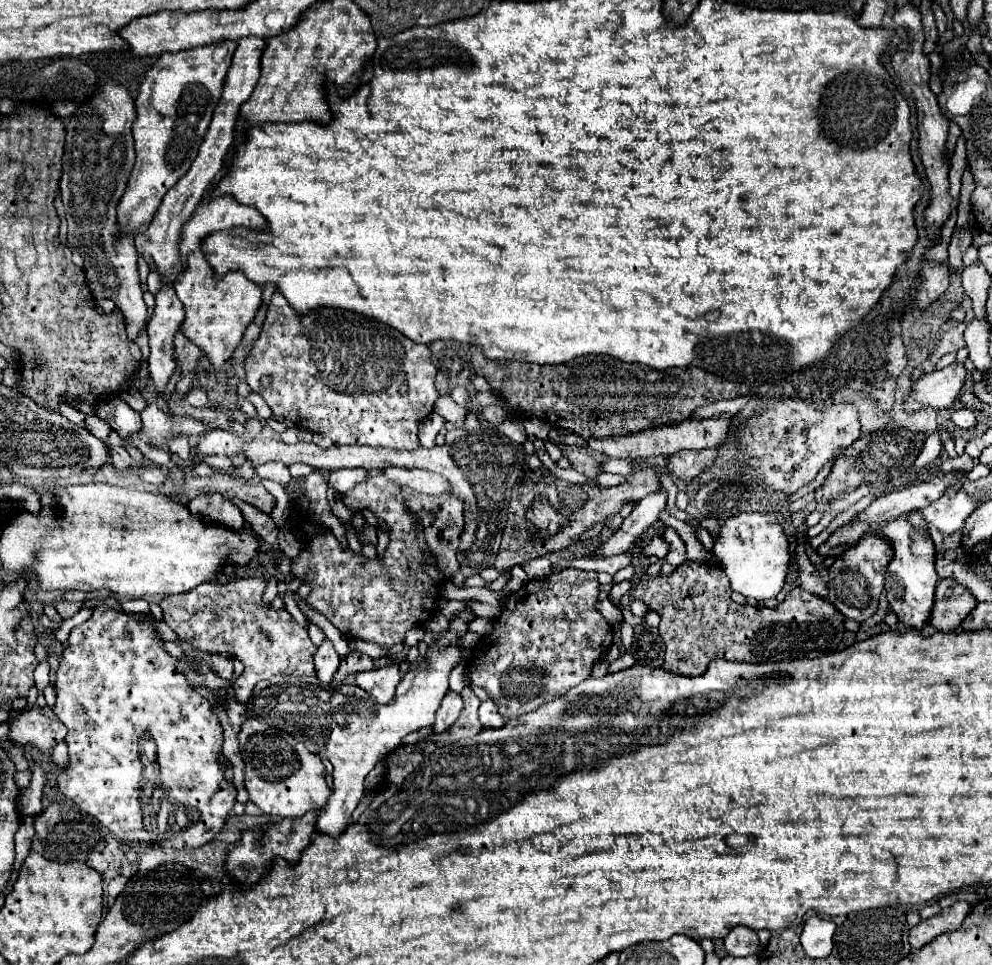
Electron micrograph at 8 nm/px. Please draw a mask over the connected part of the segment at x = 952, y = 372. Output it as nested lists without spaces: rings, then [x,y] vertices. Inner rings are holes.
[[[951,363],[941,371],[921,375],[905,401],[905,411],[917,411],[923,405],[929,405],[933,409],[949,409],[959,399],[965,377],[967,369],[963,363]]]

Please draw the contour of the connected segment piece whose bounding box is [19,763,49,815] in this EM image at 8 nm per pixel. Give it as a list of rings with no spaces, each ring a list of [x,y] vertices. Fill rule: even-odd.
[[[35,763],[31,785],[27,789],[23,789],[19,795],[19,813],[21,815],[39,815],[41,813],[41,793],[47,783],[47,777],[49,777],[49,773],[45,773],[45,769],[39,763]]]

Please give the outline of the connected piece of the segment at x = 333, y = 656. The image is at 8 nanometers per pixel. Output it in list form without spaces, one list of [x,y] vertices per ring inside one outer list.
[[[323,643],[319,647],[319,651],[315,653],[315,673],[317,673],[317,679],[323,681],[323,683],[331,683],[333,675],[339,669],[339,663],[341,663],[341,657],[333,649],[333,645],[331,643]]]

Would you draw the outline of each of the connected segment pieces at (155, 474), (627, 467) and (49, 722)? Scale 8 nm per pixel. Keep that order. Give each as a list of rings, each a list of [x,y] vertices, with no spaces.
[[[143,465],[141,469],[139,469],[139,477],[143,479],[143,481],[147,481],[147,483],[153,483],[153,485],[161,485],[163,481],[165,481],[165,471],[161,471],[159,467],[155,467],[155,465]]]
[[[615,458],[608,460],[605,465],[601,466],[601,471],[628,476],[634,473],[635,468],[630,461]]]
[[[39,707],[25,711],[17,719],[11,719],[9,737],[17,747],[35,747],[39,751],[51,751],[65,739],[65,725],[57,719],[51,707]]]

